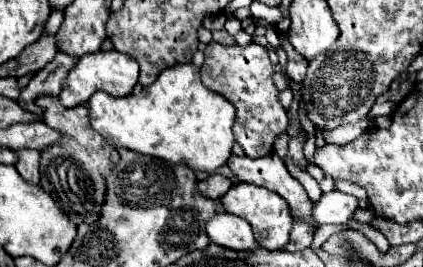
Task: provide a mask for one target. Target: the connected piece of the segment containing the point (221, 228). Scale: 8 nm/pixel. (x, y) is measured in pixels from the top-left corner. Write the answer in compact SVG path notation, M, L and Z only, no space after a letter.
M223 212L223 214L211 216L207 220L205 230L207 230L207 236L211 238L211 242L215 242L219 246L227 246L231 250L257 248L249 222L245 222L243 218L239 218L235 214Z

